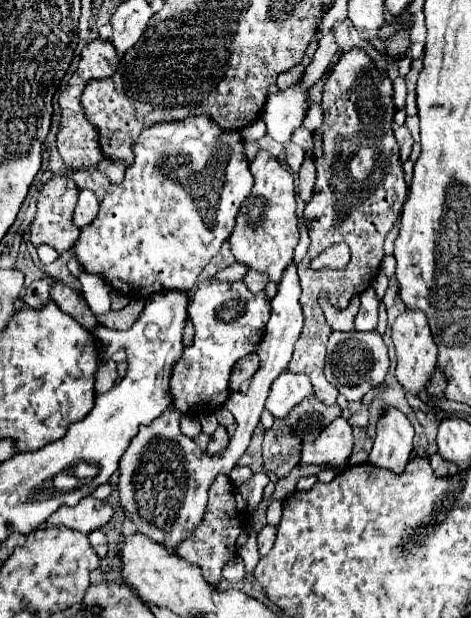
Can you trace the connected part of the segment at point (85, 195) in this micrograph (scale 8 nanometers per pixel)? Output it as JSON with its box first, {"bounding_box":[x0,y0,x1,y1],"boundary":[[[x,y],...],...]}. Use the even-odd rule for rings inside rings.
{"bounding_box":[73,190,99,228],"boundary":[[[81,190],[79,202],[75,208],[75,216],[73,216],[73,222],[77,224],[77,228],[83,228],[85,224],[93,222],[97,212],[99,212],[99,202],[97,202],[95,192],[93,190]]]}

